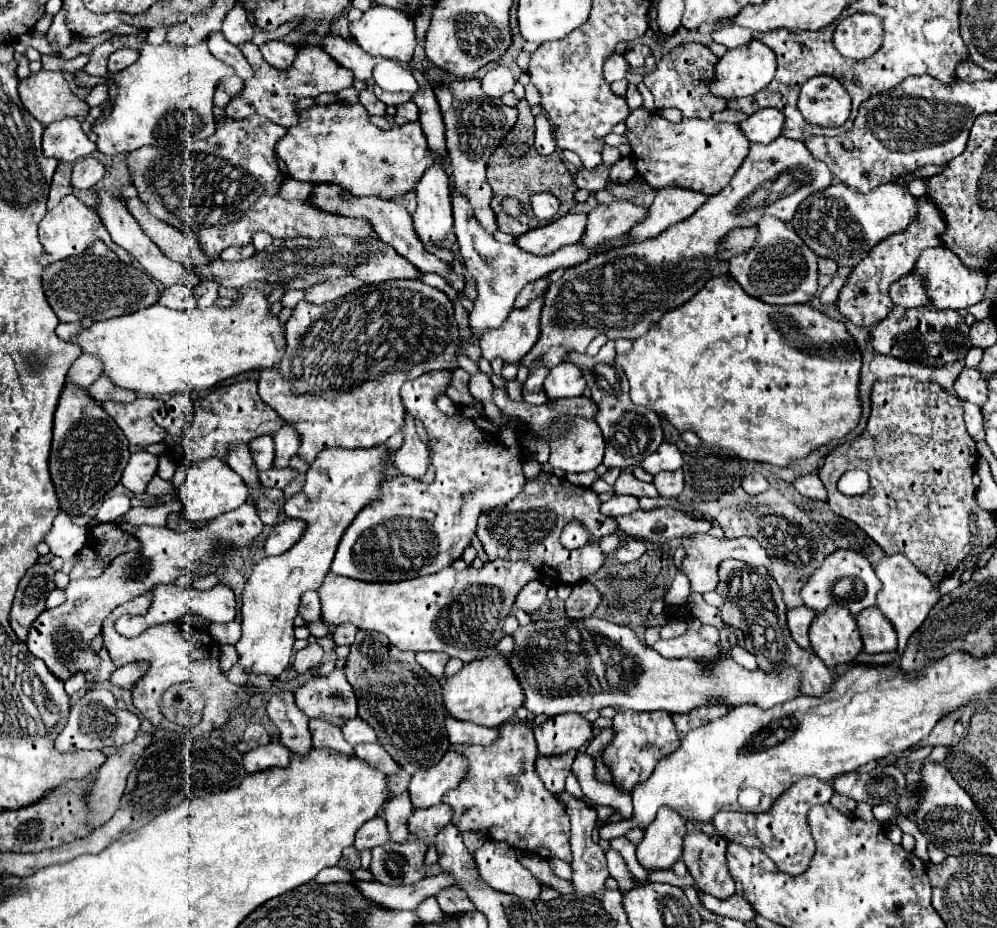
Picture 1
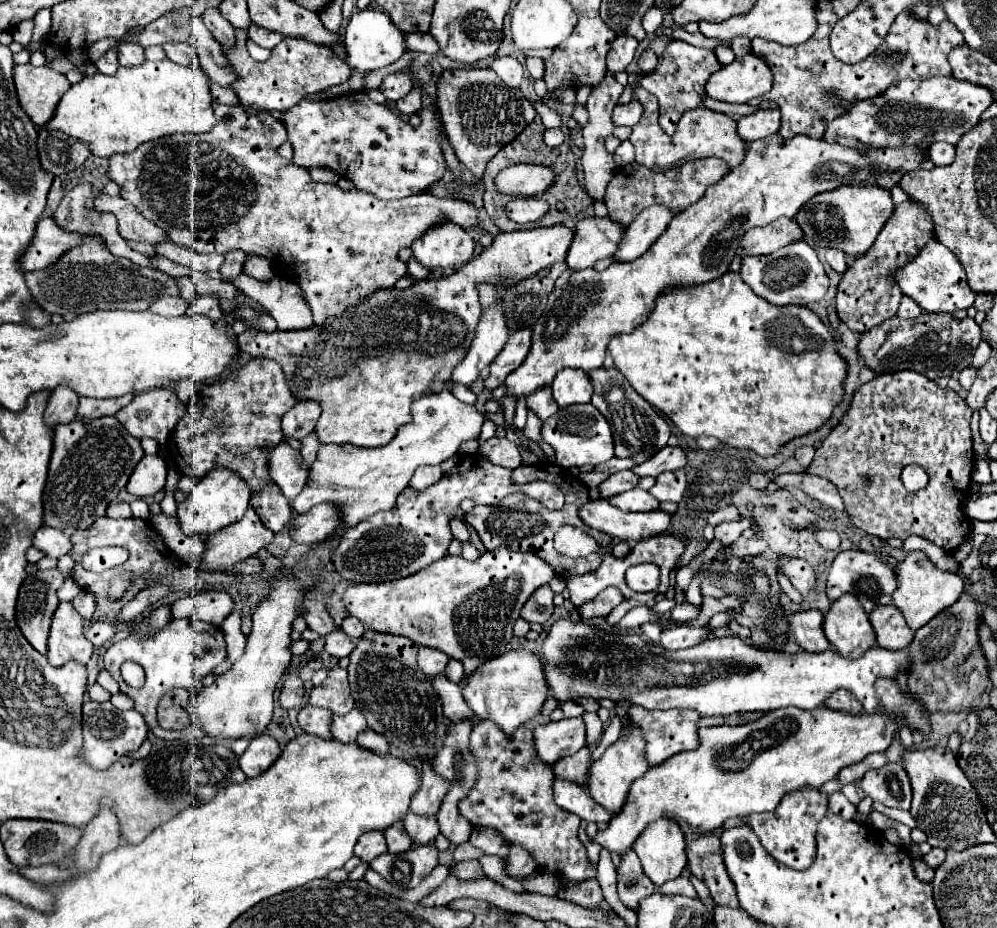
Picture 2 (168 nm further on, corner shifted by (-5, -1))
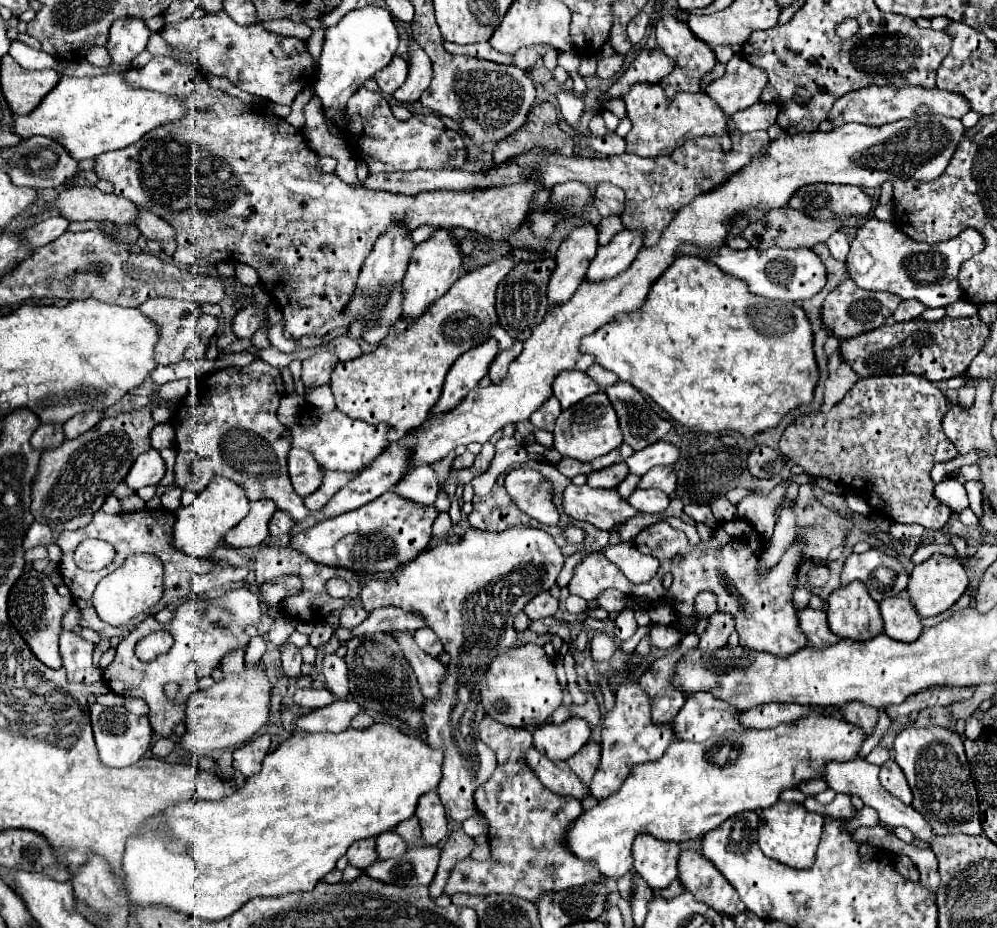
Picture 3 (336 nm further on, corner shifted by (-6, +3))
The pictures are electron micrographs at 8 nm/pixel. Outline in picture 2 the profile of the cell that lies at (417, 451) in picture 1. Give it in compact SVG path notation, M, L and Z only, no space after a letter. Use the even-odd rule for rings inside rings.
M422 465L414 471L414 477L410 481L412 489L426 489L430 485L434 485L438 479L442 477L442 469L436 465Z

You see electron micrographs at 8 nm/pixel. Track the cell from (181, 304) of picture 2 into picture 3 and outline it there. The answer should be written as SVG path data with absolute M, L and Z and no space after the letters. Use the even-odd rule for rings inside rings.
M161 297L161 299L145 301L143 305L139 305L139 311L143 315L151 317L151 321L155 321L155 325L159 329L159 341L157 341L157 347L155 347L155 361L161 363L161 365L173 365L173 363L181 361L187 345L195 337L195 327L197 327L201 309L195 303L189 303L189 301Z

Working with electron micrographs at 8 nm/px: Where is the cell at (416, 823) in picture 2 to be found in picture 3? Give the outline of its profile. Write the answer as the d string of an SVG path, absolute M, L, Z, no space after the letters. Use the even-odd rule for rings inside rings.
M411 817L411 821L403 821L403 825L397 825L395 833L401 835L401 839L407 841L409 845L417 845L421 841L421 829L417 817Z

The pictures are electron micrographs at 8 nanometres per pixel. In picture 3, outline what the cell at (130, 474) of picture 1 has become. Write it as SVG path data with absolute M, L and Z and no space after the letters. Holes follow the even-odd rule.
M149 449L147 453L143 453L135 459L135 463L131 465L131 469L125 477L125 483L133 491L137 491L147 485L157 485L163 475L165 475L165 463L163 463L159 451Z

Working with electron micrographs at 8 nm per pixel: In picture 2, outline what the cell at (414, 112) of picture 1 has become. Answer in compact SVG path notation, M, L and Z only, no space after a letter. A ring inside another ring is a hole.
M414 87L406 97L402 97L396 103L396 107L398 107L400 113L406 113L406 115L418 113L422 109L422 91L420 91L420 87Z

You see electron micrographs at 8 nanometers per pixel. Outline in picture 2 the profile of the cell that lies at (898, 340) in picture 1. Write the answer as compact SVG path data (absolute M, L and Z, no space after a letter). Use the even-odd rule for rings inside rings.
M924 313L922 317L904 323L902 319L890 319L882 325L866 331L858 343L858 351L864 363L876 373L894 373L902 369L914 369L926 373L926 377L950 377L966 369L972 363L972 355L980 343L980 327L972 317L956 319L946 313Z

